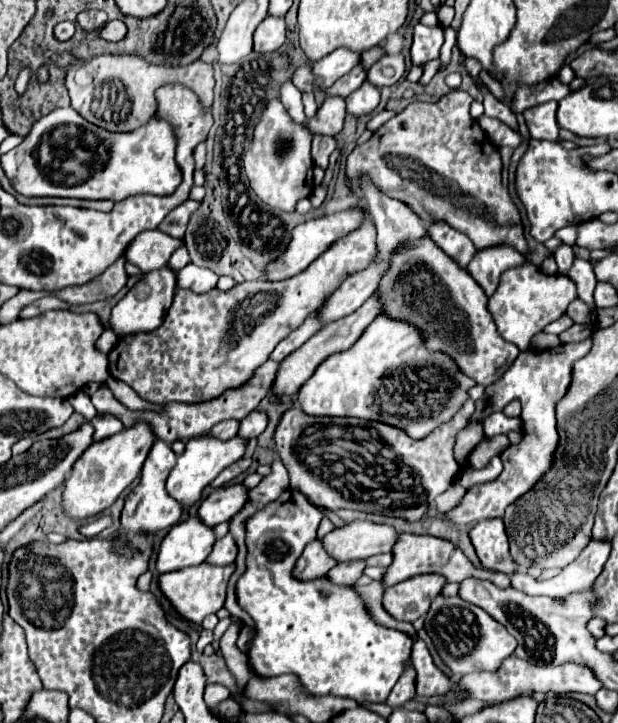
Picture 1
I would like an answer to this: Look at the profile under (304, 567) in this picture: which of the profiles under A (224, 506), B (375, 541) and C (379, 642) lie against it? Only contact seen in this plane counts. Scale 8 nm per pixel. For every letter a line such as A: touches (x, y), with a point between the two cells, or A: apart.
A: apart
B: touches (328, 553)
C: touches (296, 563)

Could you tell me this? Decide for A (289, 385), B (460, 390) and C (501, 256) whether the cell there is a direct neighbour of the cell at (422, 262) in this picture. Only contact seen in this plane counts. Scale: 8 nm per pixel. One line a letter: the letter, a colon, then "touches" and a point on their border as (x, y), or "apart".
A: touches (382, 301)
B: touches (430, 347)
C: touches (477, 282)

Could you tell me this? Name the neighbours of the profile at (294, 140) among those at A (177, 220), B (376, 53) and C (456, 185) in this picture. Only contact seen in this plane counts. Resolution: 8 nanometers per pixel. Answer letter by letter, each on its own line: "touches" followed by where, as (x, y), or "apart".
A: apart
B: apart
C: apart

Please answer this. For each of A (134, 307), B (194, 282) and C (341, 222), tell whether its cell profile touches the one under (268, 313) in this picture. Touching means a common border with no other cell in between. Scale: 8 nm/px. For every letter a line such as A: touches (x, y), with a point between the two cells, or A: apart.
A: touches (158, 327)
B: touches (196, 292)
C: touches (318, 255)

